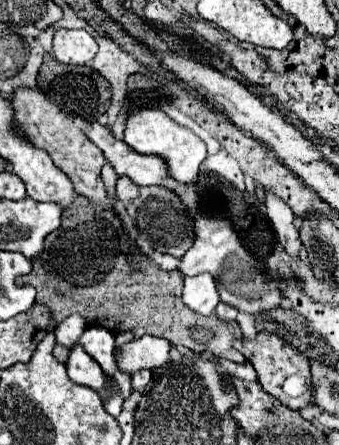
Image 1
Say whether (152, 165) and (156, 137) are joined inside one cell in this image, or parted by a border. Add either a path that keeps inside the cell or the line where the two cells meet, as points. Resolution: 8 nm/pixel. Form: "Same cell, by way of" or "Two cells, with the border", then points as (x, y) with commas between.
Two cells, with the border (123, 140), (135, 152), (156, 154), (163, 157), (167, 161), (169, 174), (175, 180), (178, 180), (180, 183), (194, 183)

